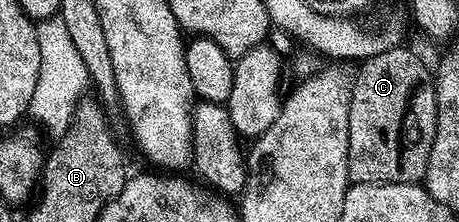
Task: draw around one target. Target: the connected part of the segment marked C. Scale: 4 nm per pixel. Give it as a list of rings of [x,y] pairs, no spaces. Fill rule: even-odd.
[[[401,43],[395,44],[389,49],[380,51],[376,55],[365,58],[357,66],[356,72],[354,73],[354,86],[352,87],[352,103],[348,107],[348,175],[350,176],[350,181],[356,185],[381,185],[384,181],[393,181],[395,180],[395,175],[397,171],[398,163],[398,147],[399,141],[401,139],[401,123],[404,119],[405,111],[408,106],[411,104],[410,101],[410,92],[418,85],[418,77],[422,77],[426,73],[426,65],[413,53],[410,49],[405,49]]]

